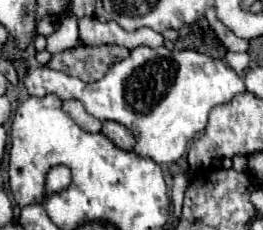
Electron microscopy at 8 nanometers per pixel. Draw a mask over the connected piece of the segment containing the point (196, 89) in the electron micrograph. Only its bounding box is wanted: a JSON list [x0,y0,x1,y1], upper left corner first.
[22,47,246,165]

